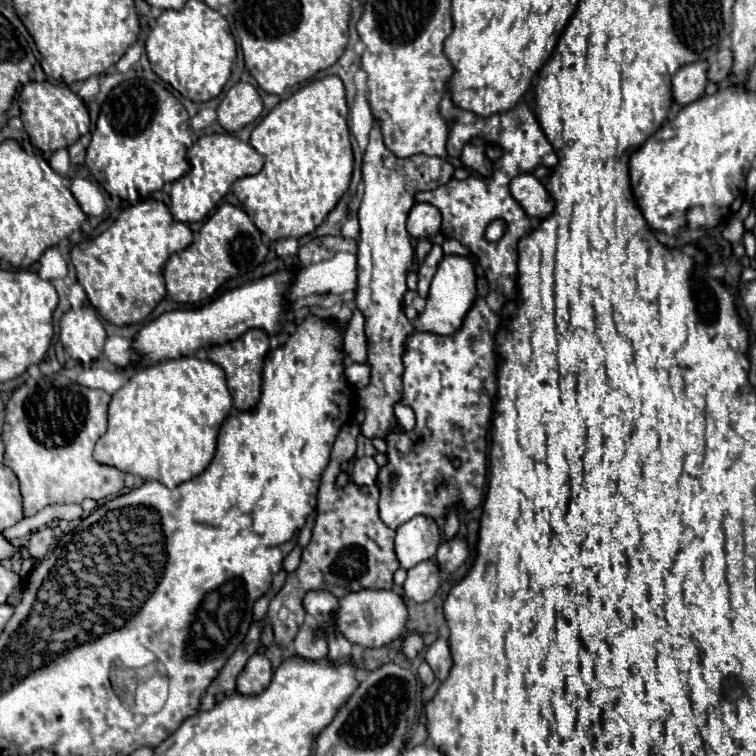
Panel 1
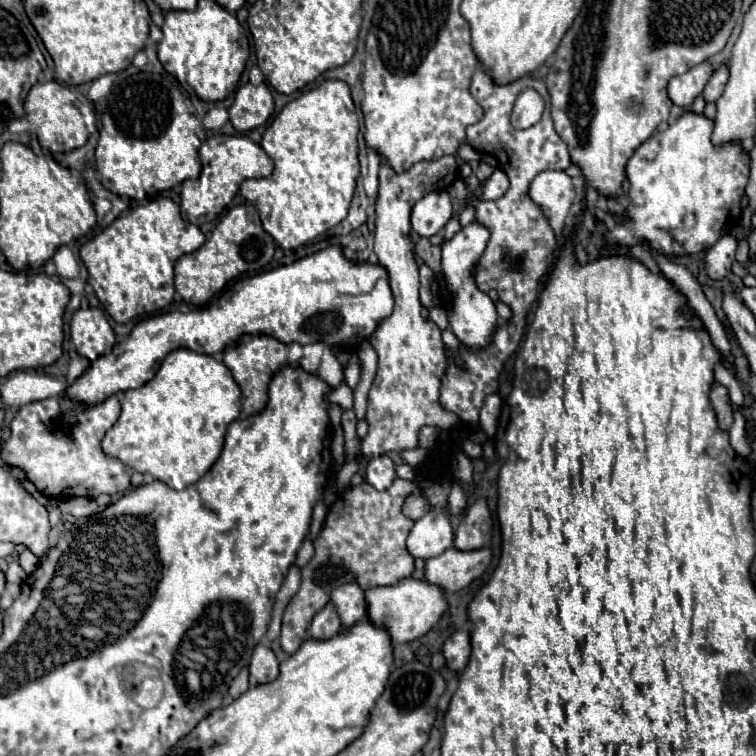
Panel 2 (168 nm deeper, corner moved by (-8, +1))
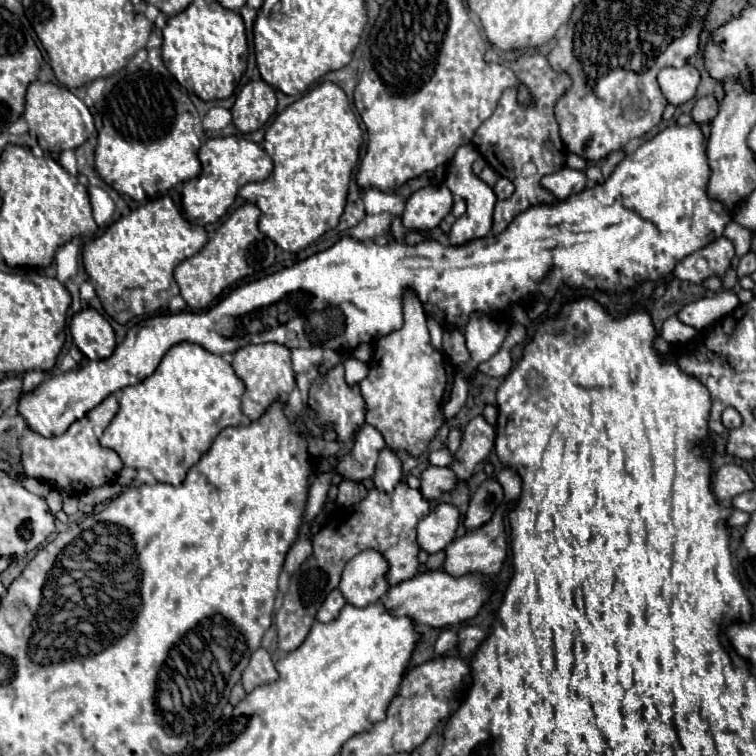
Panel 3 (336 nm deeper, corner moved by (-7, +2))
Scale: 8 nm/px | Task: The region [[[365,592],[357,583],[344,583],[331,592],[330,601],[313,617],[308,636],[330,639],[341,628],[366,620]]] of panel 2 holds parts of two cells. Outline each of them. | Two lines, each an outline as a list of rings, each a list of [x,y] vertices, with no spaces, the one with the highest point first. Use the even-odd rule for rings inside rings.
[[[344,583],[331,592],[330,601],[335,605],[342,621],[342,628],[366,620],[365,592],[357,583]]]
[[[329,601],[313,617],[308,629],[308,636],[314,636],[314,639],[330,639],[332,636],[337,635],[341,628],[341,618],[338,615],[335,605],[332,601]]]

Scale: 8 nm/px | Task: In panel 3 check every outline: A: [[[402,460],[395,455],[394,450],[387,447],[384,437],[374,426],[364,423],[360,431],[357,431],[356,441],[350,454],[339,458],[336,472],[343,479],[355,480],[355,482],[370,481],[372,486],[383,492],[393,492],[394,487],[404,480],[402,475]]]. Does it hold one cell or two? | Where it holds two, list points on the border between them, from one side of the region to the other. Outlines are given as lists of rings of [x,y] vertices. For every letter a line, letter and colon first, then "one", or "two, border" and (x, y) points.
A: two, border (387, 448), (379, 452), (370, 480)

